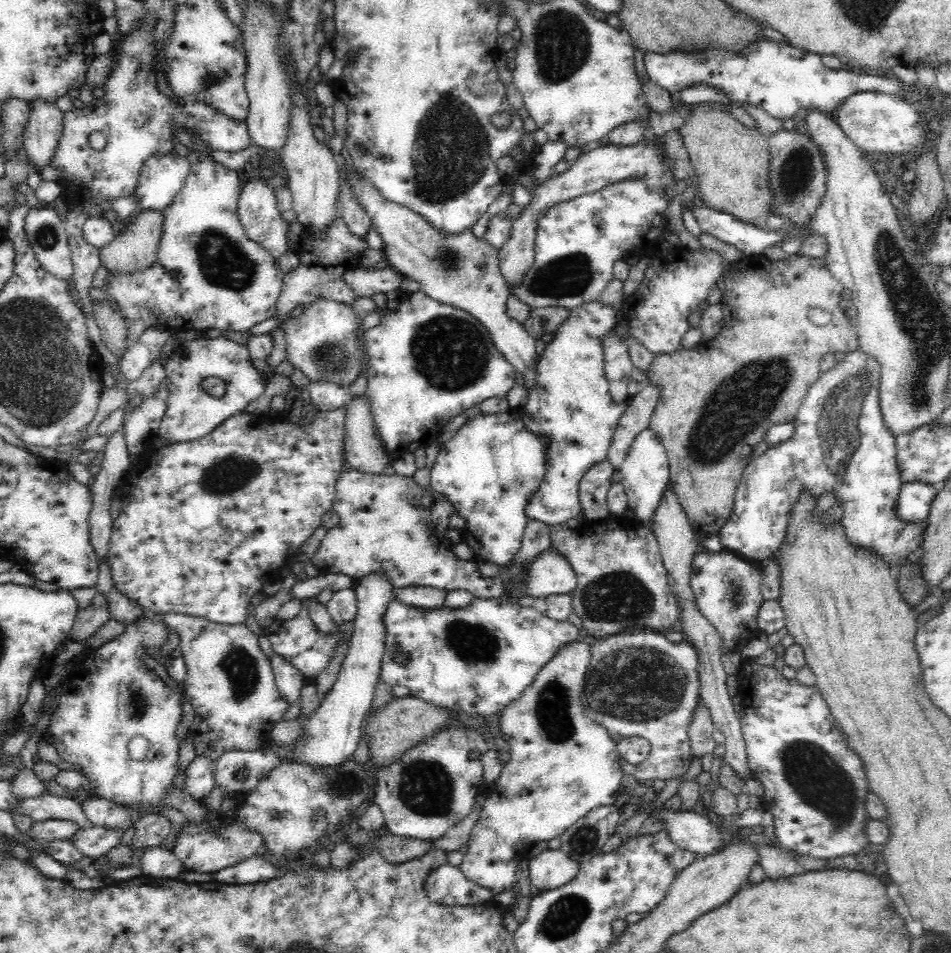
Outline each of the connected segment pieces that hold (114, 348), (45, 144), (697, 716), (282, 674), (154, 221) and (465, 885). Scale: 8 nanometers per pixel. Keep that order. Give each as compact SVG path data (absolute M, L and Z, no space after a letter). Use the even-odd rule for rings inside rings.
M105 301L93 302L93 313L104 346L117 357L117 362L120 362L123 354L132 346L127 342L125 319L114 312Z
M42 98L28 100L30 115L28 123L23 133L23 150L30 157L30 163L36 167L43 168L50 163L54 150L56 150L56 142L60 138L63 126L63 112L56 107L56 102L52 103L50 100Z
M698 696L696 698L696 706L692 720L690 720L690 726L688 728L687 735L691 744L691 751L695 757L702 757L704 754L710 754L714 752L716 743L712 738L712 732L714 721L710 710L705 705L703 698Z
M276 654L269 661L275 674L276 688L280 691L282 699L289 705L287 709L289 715L294 714L301 697L302 687L305 685L304 678L306 676L294 668L294 665L284 661Z
M162 211L136 212L122 235L116 235L106 246L97 250L101 268L106 270L105 275L109 277L133 275L154 266L162 235L162 222L164 222Z
M450 863L432 868L424 881L427 897L444 907L480 905L493 898L490 890L478 886L462 874L459 866Z

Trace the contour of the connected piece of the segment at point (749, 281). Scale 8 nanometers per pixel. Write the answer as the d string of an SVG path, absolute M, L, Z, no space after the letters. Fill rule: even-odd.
M759 253L751 257L743 257L738 262L730 264L723 281L725 290L720 301L722 305L723 327L720 334L713 339L701 342L690 350L681 347L678 350L674 350L674 352L668 352L668 354L656 354L652 358L652 362L650 362L650 368L648 368L647 373L650 385L654 385L654 387L660 389L658 404L654 406L649 427L650 430L653 430L660 437L662 444L665 446L667 457L669 458L670 486L672 486L672 491L674 491L678 502L691 522L691 527L698 540L700 538L706 538L710 534L718 535L720 528L728 522L732 514L735 492L741 481L743 470L751 461L751 455L753 454L752 448L758 442L762 441L764 432L771 426L794 422L802 398L804 398L810 386L820 377L820 358L824 354L835 352L849 353L858 348L854 322L848 322L848 317L838 307L838 302L843 299L842 291L844 288L842 283L838 282L838 279L830 272L825 257L812 258L804 254L791 254L787 258L777 261L769 259L763 253ZM818 308L822 312L828 312L829 323L816 324L814 320L818 318Z

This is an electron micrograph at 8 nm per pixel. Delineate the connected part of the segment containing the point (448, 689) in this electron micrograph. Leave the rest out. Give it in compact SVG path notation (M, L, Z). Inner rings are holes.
M504 593L497 598L474 598L470 605L458 609L418 609L395 598L384 614L386 648L396 648L410 655L405 665L387 657L382 661L381 679L388 686L408 686L410 697L416 697L448 712L476 714L482 717L500 715L506 706L531 685L538 671L564 646L575 642L579 631L570 622L556 622L533 607L524 608L508 601Z

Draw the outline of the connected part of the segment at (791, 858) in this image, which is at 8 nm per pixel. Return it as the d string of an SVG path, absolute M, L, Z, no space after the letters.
M774 844L758 846L759 865L764 869L766 878L776 880L796 875L795 855Z

